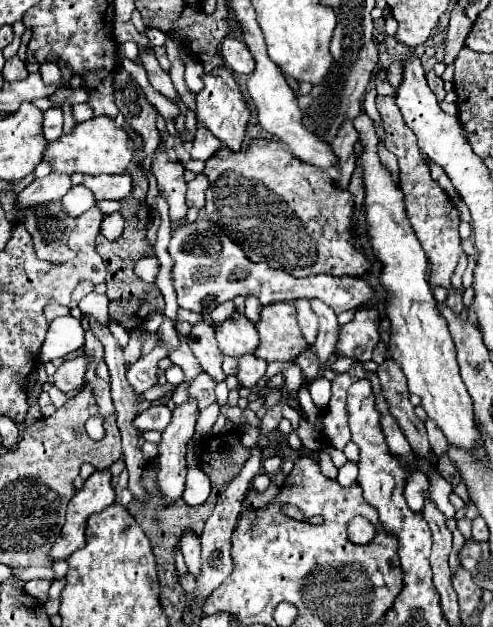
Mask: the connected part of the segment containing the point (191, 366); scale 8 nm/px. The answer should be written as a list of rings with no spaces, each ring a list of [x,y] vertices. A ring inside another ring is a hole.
[[[179,334],[179,338],[181,338],[181,348],[175,350],[173,354],[169,354],[169,358],[171,358],[171,362],[175,362],[177,366],[181,366],[185,370],[185,380],[191,382],[197,374],[201,374],[199,362],[193,356],[193,352],[187,348],[187,336],[181,336]]]

